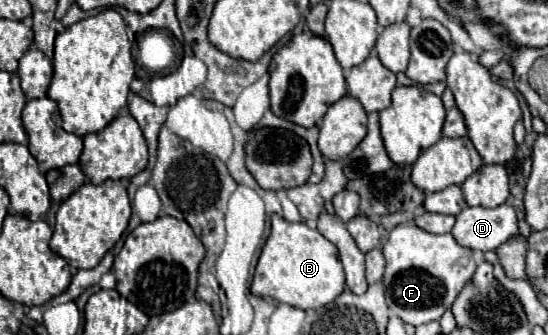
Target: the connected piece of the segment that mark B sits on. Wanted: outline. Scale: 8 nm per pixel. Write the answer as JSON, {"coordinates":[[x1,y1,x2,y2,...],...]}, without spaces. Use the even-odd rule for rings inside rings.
{"coordinates":[[272,216,272,232,262,248,250,292,260,298,272,298,280,304,290,304,300,310,316,310,330,304,344,292,344,270,338,260,338,250,318,230,308,228,304,222,292,224,282,216]]}

